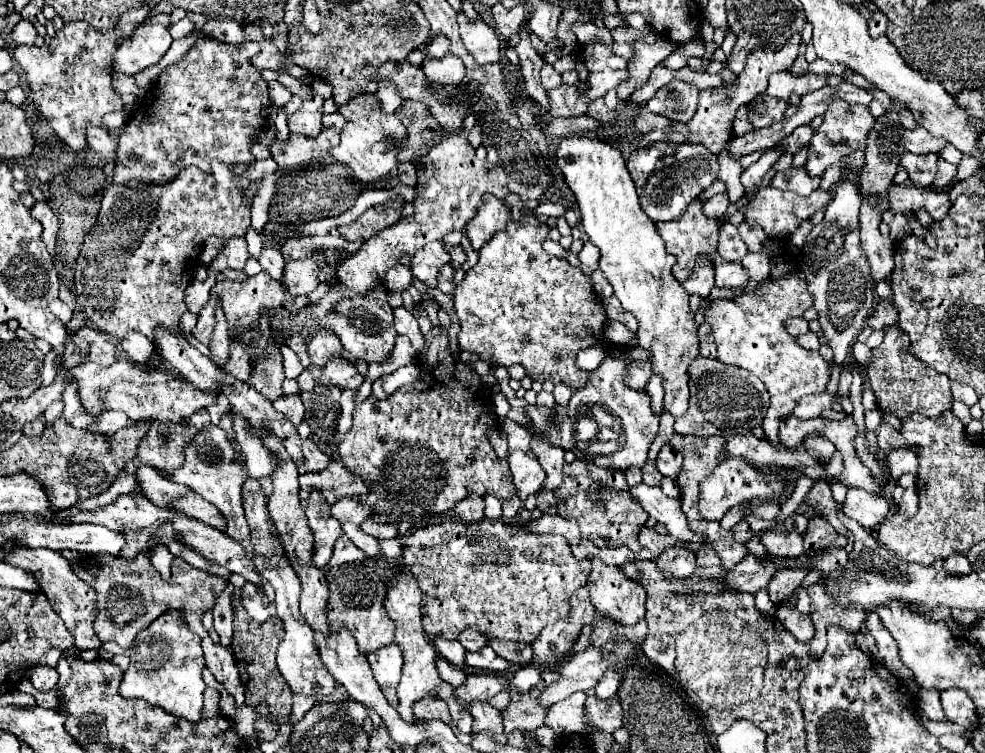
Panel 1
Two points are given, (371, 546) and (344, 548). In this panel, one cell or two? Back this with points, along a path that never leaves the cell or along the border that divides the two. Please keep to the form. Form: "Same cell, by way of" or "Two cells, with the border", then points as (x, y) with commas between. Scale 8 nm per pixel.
Two cells, with the border (344, 533), (349, 535), (350, 539), (361, 550), (365, 551), (369, 560)

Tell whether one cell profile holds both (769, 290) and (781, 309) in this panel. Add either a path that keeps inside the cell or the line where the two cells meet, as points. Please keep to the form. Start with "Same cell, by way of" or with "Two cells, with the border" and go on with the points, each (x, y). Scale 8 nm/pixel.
Same cell, by way of (781, 296)

